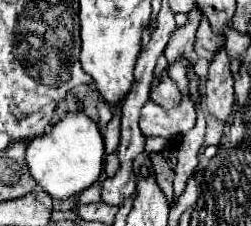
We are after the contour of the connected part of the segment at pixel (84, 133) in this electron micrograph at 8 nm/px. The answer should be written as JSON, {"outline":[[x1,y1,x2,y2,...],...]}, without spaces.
{"outline":[[69,112,63,120,53,124,49,132,33,138,27,144,27,164,37,184,57,200,73,198,81,190,99,180,103,172,105,144,99,126,83,112]]}

